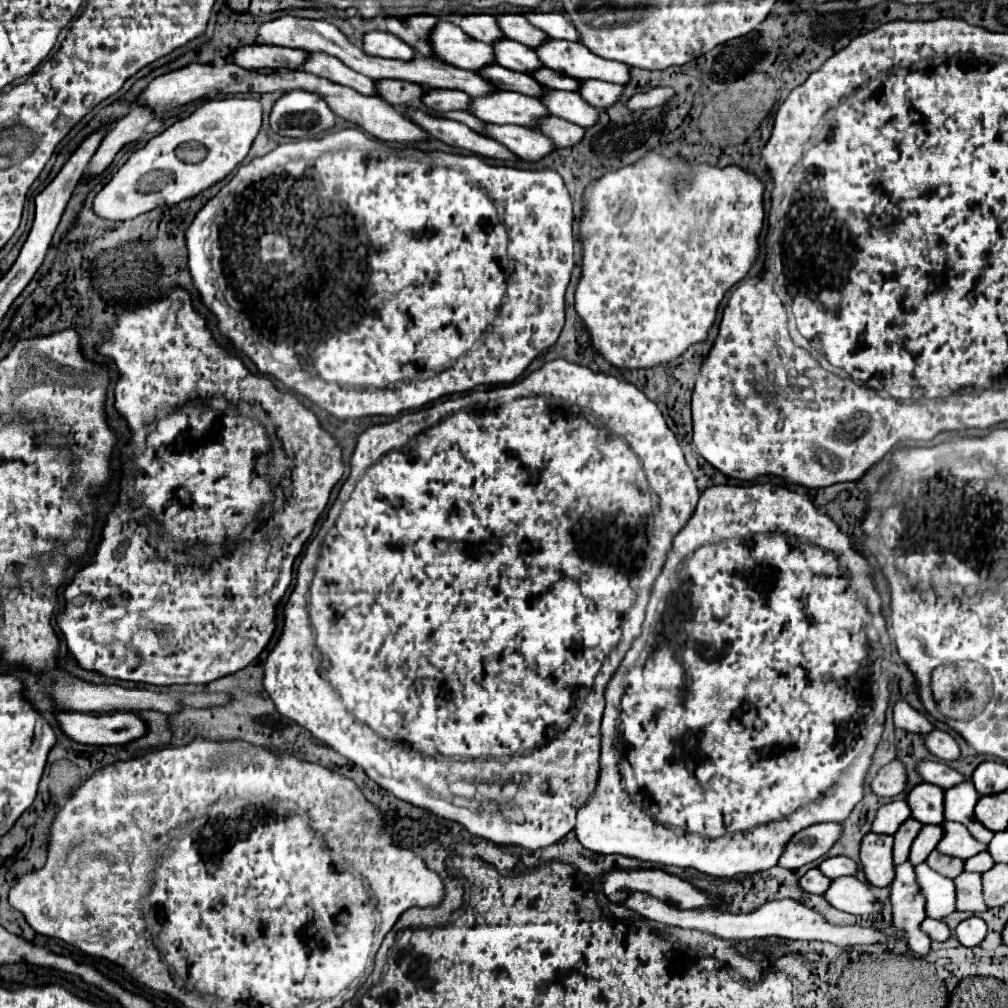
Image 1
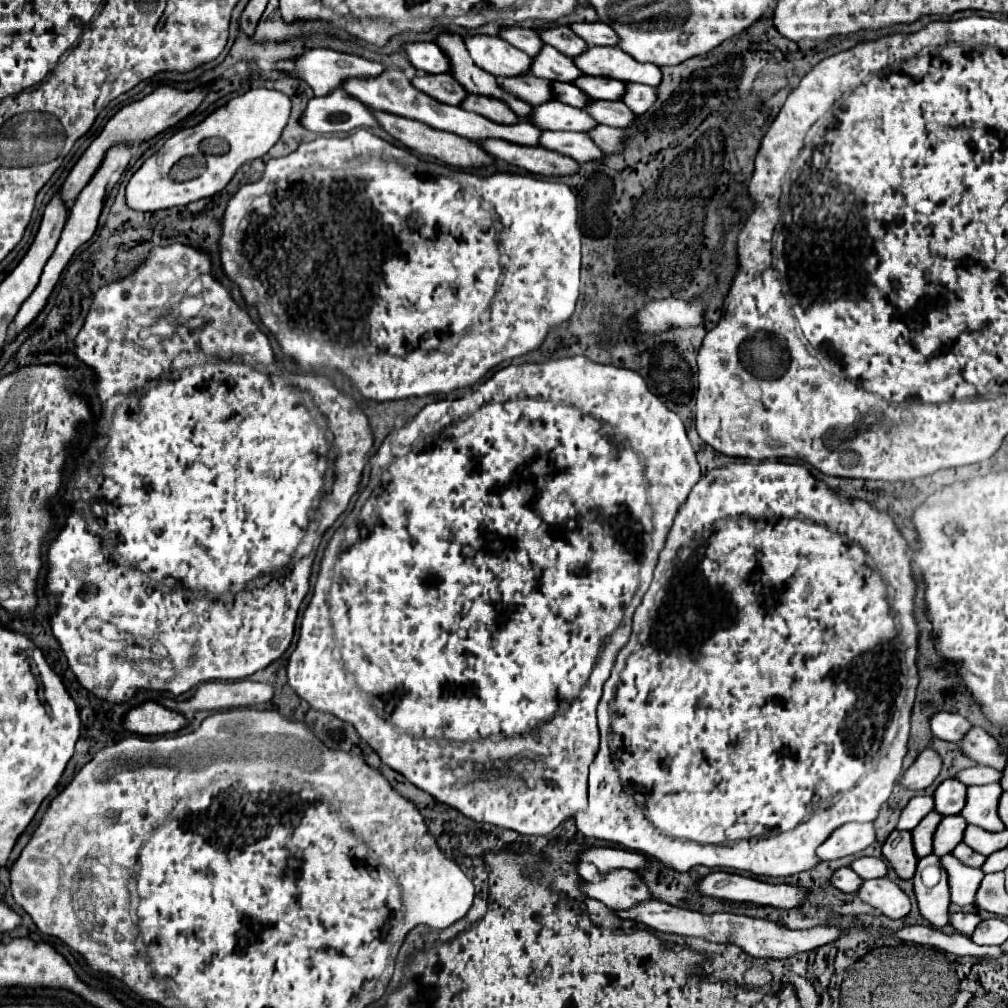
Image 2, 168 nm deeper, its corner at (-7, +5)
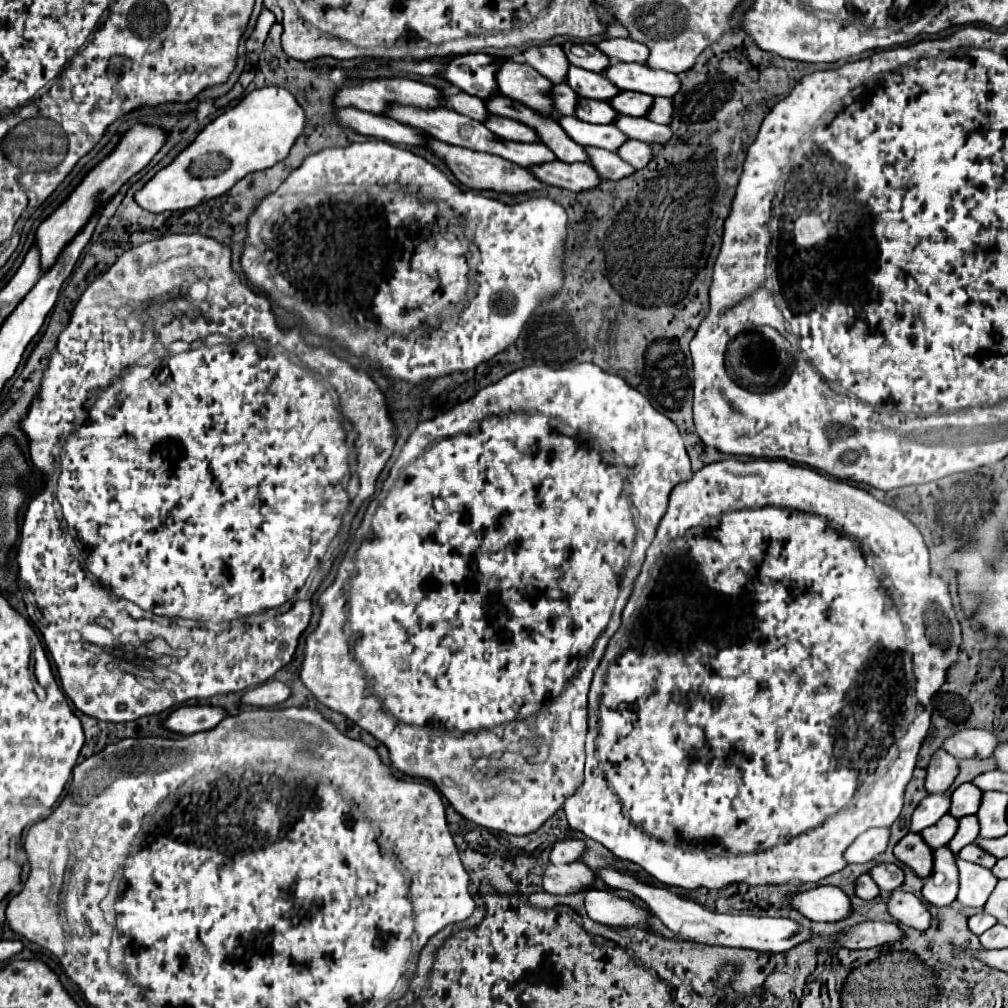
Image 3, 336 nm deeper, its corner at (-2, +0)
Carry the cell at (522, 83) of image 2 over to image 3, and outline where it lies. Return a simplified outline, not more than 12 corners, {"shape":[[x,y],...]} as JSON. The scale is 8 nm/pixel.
{"shape":[[553,84],[549,98],[555,114],[575,114],[577,94]]}

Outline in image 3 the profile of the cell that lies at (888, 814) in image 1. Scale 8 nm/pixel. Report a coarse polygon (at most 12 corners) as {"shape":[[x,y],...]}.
{"shape":[[929,794],[911,816],[909,832],[933,826],[949,812],[949,796]]}

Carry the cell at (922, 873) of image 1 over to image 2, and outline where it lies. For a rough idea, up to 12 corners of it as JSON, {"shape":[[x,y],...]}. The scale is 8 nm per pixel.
{"shape":[[944,855],[952,903],[972,905],[984,871]]}

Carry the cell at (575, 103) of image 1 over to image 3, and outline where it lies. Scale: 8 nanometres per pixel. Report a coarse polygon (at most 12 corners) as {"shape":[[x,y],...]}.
{"shape":[[617,116],[613,122],[629,138],[667,142],[669,126],[647,118]]}

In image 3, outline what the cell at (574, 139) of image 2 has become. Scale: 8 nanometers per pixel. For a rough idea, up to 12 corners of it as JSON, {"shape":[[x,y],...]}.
{"shape":[[583,146],[589,164],[609,180],[633,174],[617,154]]}

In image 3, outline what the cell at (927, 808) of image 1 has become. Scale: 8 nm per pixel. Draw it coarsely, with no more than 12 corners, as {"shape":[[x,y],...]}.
{"shape":[[961,784],[951,794],[949,814],[963,818],[975,814],[981,790]]}

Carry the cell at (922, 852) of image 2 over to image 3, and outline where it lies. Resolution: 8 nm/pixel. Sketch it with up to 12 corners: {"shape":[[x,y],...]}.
{"shape":[[945,814],[921,836],[931,850],[945,846],[957,830],[957,820]]}

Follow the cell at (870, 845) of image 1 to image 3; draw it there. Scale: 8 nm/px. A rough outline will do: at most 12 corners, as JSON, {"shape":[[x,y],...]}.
{"shape":[[919,834],[903,836],[893,854],[919,878],[931,872],[931,848]]}

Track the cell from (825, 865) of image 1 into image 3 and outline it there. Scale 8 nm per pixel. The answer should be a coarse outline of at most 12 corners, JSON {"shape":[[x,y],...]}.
{"shape":[[875,864],[869,876],[887,894],[903,884],[895,864]]}

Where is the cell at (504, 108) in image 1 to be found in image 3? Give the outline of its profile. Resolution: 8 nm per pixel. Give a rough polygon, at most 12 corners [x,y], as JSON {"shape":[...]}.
{"shape":[[561,116],[567,136],[581,146],[615,152],[627,140],[611,124],[593,126]]}

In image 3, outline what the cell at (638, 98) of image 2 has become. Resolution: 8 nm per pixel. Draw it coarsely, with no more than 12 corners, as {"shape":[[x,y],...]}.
{"shape":[[655,98],[649,120],[667,124],[671,120],[671,100]]}

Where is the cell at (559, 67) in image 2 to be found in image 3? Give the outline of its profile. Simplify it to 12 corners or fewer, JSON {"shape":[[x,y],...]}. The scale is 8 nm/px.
{"shape":[[569,66],[565,82],[583,98],[619,94],[605,76]]}

